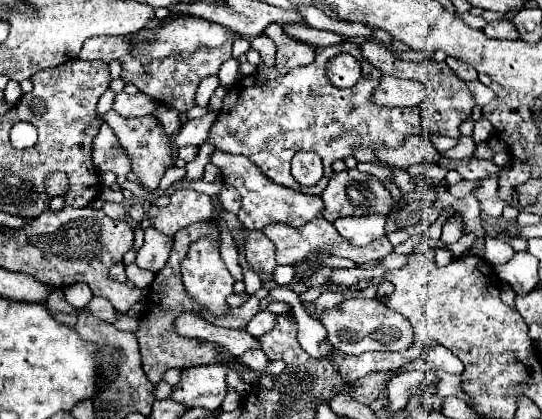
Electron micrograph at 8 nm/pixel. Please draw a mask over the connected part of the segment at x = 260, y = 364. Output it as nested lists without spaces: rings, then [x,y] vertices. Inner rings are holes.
[[[246,350],[242,354],[242,362],[246,362],[246,366],[250,366],[252,370],[264,370],[268,366],[268,358],[264,356],[262,350]]]

